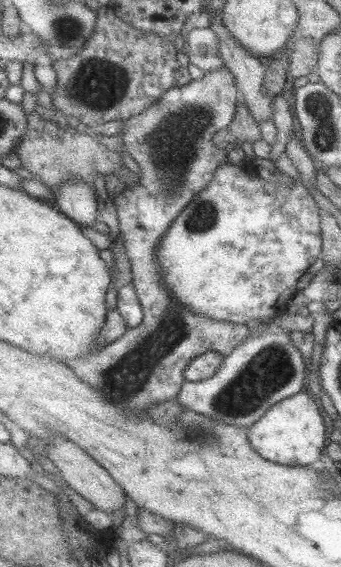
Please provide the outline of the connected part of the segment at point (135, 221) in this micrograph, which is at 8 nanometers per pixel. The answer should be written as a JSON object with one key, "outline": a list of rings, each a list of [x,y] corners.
{"outline":[[[228,68],[206,74],[200,80],[194,80],[185,86],[169,89],[163,97],[151,105],[139,116],[133,116],[126,120],[124,134],[119,138],[125,144],[125,150],[139,164],[140,181],[131,188],[126,188],[117,198],[113,198],[113,204],[119,218],[121,237],[126,239],[128,255],[132,260],[135,289],[139,301],[145,309],[144,321],[137,332],[137,336],[131,336],[127,332],[123,340],[119,338],[117,344],[109,344],[99,352],[89,353],[85,358],[67,359],[67,366],[83,381],[88,382],[97,392],[100,392],[107,401],[121,407],[127,415],[135,413],[141,415],[143,411],[149,411],[151,407],[159,403],[167,403],[178,398],[186,381],[186,370],[189,363],[202,354],[211,351],[224,357],[233,355],[233,351],[247,341],[253,332],[245,324],[221,322],[219,320],[203,317],[195,311],[191,311],[181,305],[167,285],[163,283],[163,272],[156,258],[156,250],[165,233],[169,230],[173,221],[195,200],[198,194],[208,188],[213,182],[216,170],[224,163],[229,162],[227,152],[214,144],[213,137],[219,130],[227,129],[236,117],[238,105],[242,94],[237,86],[237,79]]]}

